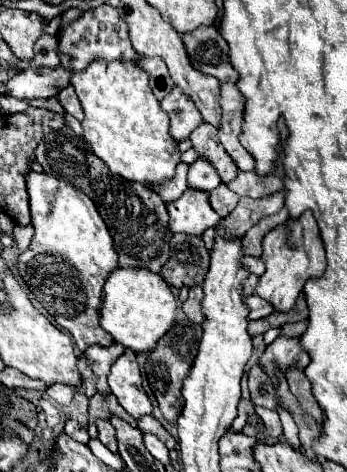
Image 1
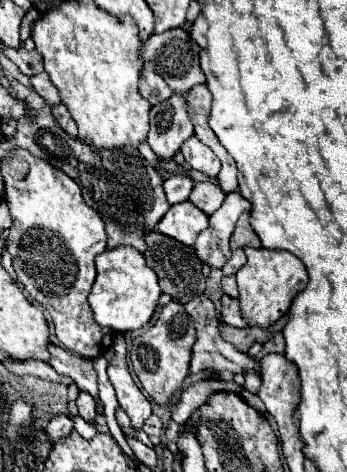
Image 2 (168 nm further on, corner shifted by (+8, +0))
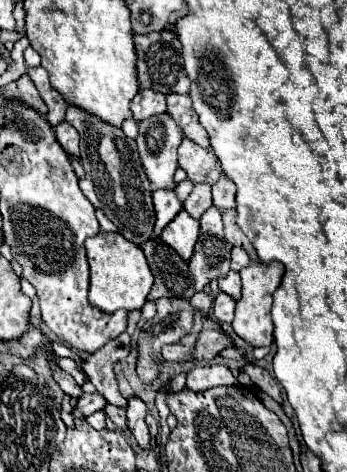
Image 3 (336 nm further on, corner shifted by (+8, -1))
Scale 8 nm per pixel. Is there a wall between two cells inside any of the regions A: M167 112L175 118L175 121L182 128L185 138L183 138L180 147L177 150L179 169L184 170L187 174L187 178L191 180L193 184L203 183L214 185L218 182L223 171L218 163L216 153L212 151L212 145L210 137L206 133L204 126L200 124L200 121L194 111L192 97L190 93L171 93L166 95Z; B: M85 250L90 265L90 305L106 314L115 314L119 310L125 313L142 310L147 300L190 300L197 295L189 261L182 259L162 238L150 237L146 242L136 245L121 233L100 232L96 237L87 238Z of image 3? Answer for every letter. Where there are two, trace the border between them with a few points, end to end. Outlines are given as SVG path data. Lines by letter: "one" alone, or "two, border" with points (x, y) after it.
A: two, border (185, 137), (189, 137), (196, 144), (211, 151)
B: two, border (139, 245), (154, 278), (146, 296), (147, 299)

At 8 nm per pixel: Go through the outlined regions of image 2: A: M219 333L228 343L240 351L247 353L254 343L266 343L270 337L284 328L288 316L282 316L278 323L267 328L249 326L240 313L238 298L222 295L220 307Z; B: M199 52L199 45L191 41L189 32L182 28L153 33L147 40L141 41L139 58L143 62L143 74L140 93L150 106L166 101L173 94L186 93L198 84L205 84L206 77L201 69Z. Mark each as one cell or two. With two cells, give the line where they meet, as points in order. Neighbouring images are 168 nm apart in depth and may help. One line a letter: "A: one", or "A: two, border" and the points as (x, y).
A: two, border (220, 323), (231, 324), (237, 327), (248, 326)
B: two, border (143, 64), (149, 63), (174, 93)

